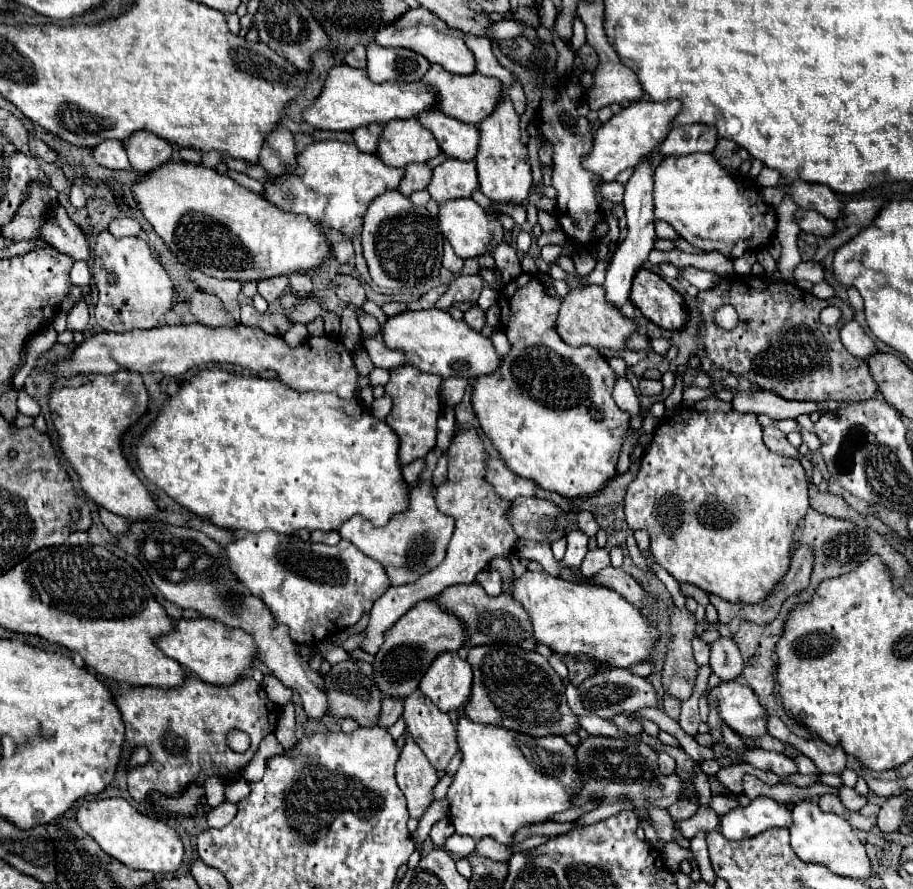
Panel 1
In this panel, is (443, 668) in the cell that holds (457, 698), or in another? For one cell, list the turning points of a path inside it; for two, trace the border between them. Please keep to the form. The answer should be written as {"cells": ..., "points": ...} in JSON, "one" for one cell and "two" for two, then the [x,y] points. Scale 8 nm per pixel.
{"cells":"one","points":[[449,690]]}

